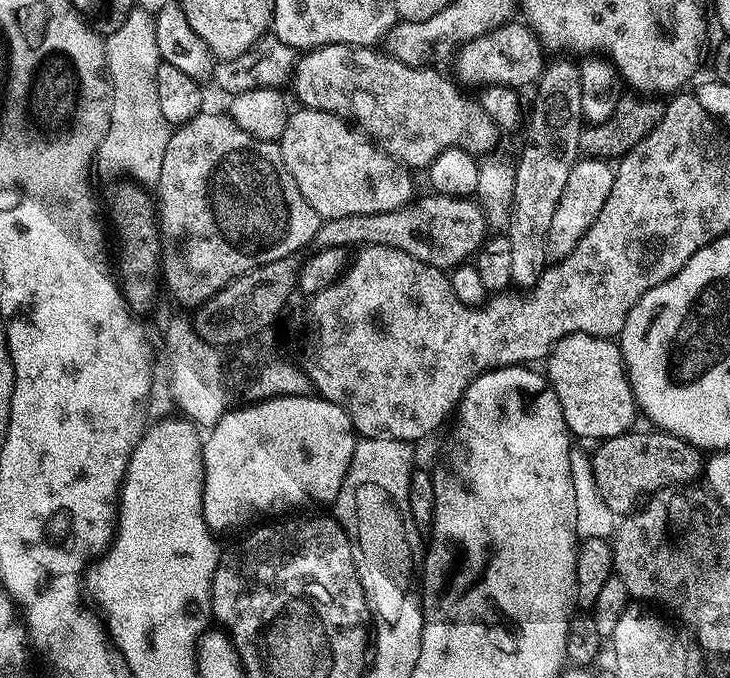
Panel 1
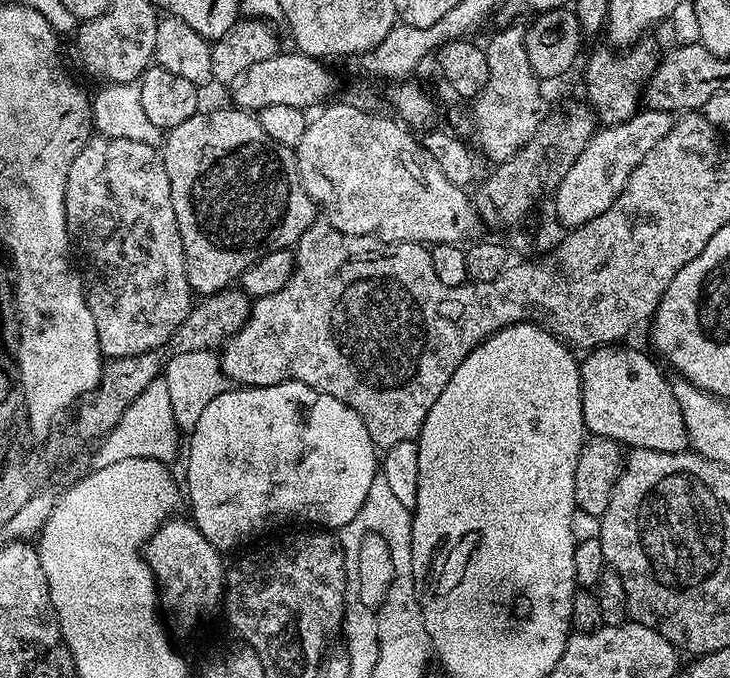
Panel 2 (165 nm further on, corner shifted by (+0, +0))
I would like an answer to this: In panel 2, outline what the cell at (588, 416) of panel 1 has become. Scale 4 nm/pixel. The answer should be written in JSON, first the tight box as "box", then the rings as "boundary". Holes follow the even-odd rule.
{"box":[579,346,689,452],"boundary":[[[624,346],[593,348],[585,355],[588,356],[585,360],[579,361],[580,393],[582,394],[585,429],[592,436],[605,436],[629,449],[645,448],[655,452],[685,451],[689,447],[686,422],[678,406],[678,398],[674,398],[670,380],[660,373],[661,365],[651,355],[648,357],[646,353],[639,352],[636,348],[620,347]]]}

